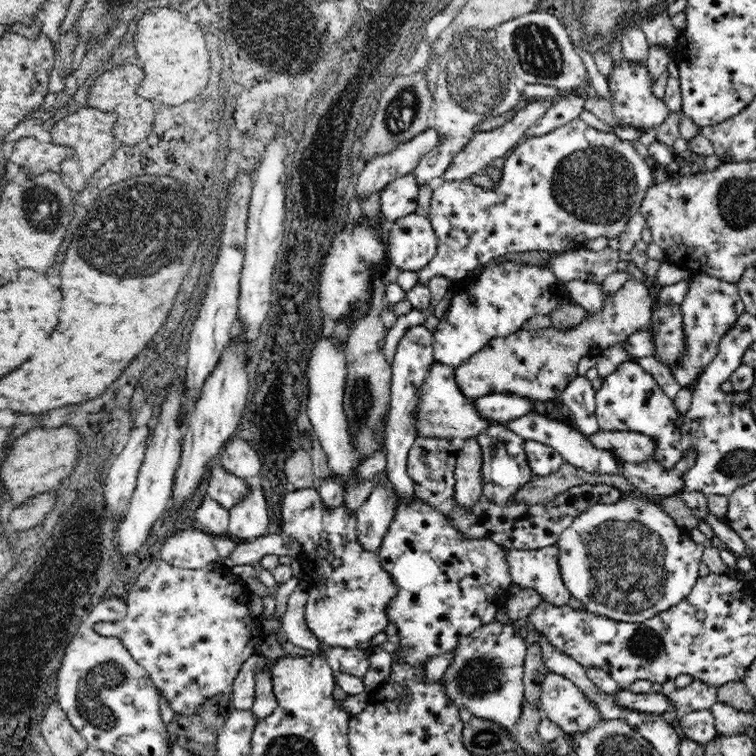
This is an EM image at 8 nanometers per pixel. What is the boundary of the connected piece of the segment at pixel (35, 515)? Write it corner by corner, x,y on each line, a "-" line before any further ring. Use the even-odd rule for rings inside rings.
42,493
33,496
11,511
8,523
17,531
34,528
48,516
48,512
52,512
54,504
56,504
54,494

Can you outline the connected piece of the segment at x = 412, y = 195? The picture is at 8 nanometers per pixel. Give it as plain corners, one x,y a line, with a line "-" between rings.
408,173
393,180
380,192
380,211
386,221
408,216
415,212
418,206
418,181
414,173

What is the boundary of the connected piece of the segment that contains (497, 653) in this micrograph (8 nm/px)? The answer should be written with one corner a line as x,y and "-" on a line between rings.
494,620
479,626
472,634
460,637
453,651
452,662
440,680
446,696
459,708
468,708
473,716
499,724
514,739
525,700
523,663
527,646
524,632
510,622
505,624

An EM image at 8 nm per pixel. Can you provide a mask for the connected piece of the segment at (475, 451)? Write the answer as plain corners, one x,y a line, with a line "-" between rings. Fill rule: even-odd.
468,439
458,454
453,498
462,508
472,508
482,496
482,451
475,439

